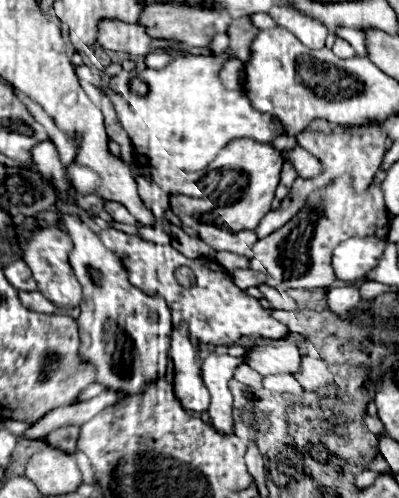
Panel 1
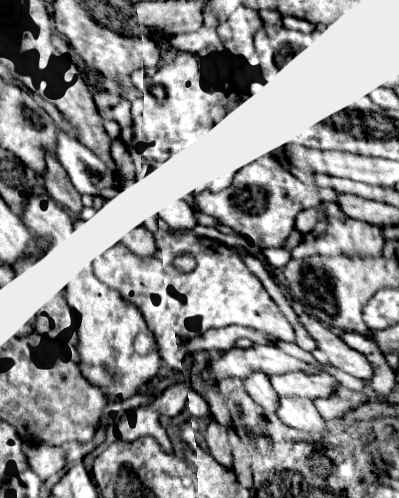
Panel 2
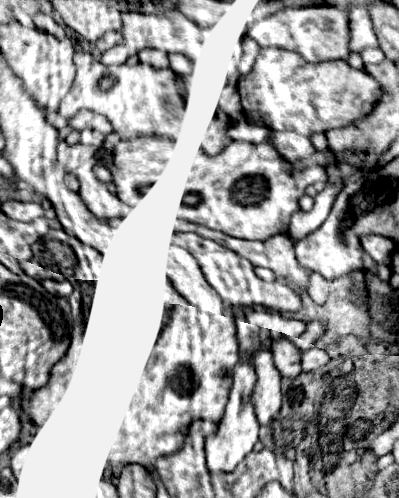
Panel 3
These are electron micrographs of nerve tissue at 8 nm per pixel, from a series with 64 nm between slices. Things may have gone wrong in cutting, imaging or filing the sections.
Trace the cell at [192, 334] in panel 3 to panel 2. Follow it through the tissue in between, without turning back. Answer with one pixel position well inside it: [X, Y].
[108, 335]

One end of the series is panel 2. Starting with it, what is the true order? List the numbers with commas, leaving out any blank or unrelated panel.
2, 1, 3

